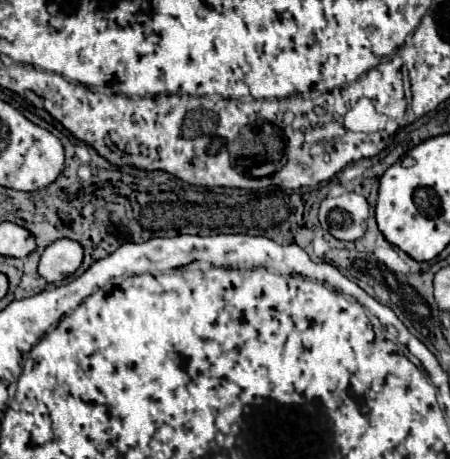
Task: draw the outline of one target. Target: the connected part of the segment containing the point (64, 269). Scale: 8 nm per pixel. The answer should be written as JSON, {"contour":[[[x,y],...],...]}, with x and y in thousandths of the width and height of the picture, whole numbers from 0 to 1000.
{"contour":[[[138,519],[120,532],[111,532],[89,562],[84,575],[84,597],[107,614],[107,619],[129,619],[142,606],[160,601],[178,575],[182,575],[182,536],[164,523]]]}

